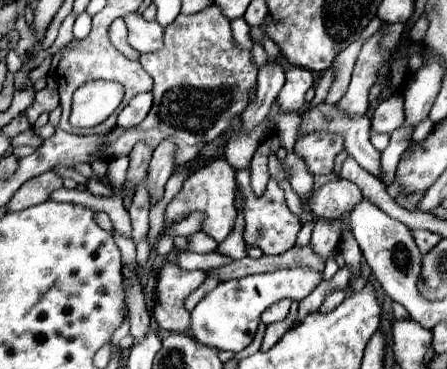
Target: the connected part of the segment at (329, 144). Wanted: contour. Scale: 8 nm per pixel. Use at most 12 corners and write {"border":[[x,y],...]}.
{"border":[[316,131],[296,141],[312,173],[332,173],[342,135]]}

